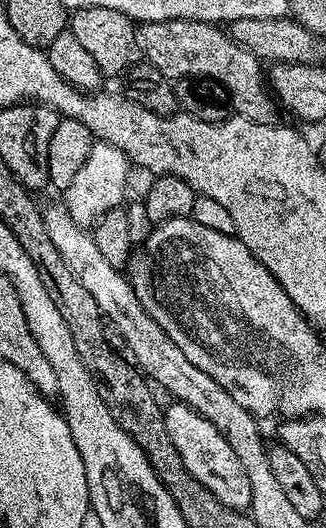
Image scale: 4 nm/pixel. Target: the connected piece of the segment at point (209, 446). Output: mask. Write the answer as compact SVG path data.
M170 404L165 409L165 426L167 435L171 435L171 443L175 443L175 451L179 451L179 459L183 459L183 467L219 499L232 509L248 510L251 503L251 483L247 479L247 471L243 471L243 463L235 455L235 451L223 439L223 435L203 415L199 415L189 405Z

